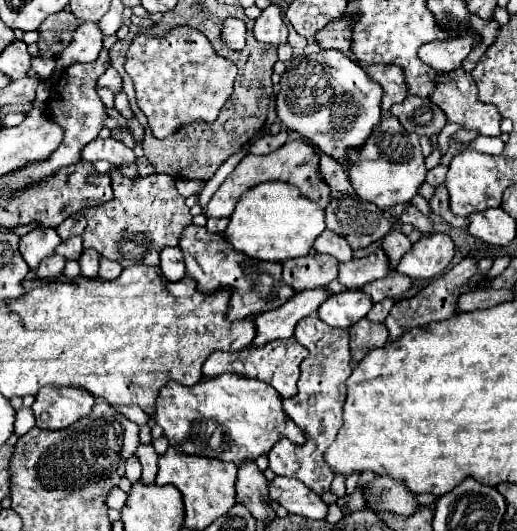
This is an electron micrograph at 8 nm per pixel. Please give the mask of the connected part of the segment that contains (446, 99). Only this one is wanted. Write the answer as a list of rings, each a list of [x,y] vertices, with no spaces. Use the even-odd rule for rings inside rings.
[[[465,73],[465,93],[459,91],[455,81],[435,81],[435,91],[429,99],[443,109],[447,121],[465,123],[467,129],[477,129],[479,135],[497,137],[501,135],[501,113],[495,105],[479,101],[475,81]],[[469,83],[469,87],[467,87]]]

